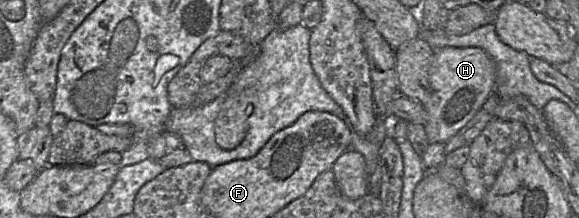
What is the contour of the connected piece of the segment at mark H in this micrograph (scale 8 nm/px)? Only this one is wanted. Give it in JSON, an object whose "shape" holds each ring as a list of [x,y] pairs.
{"shape":[[[444,47],[436,50],[429,76],[430,99],[424,106],[428,120],[424,125],[429,144],[445,143],[457,134],[482,108],[495,91],[496,64],[478,47]]]}

